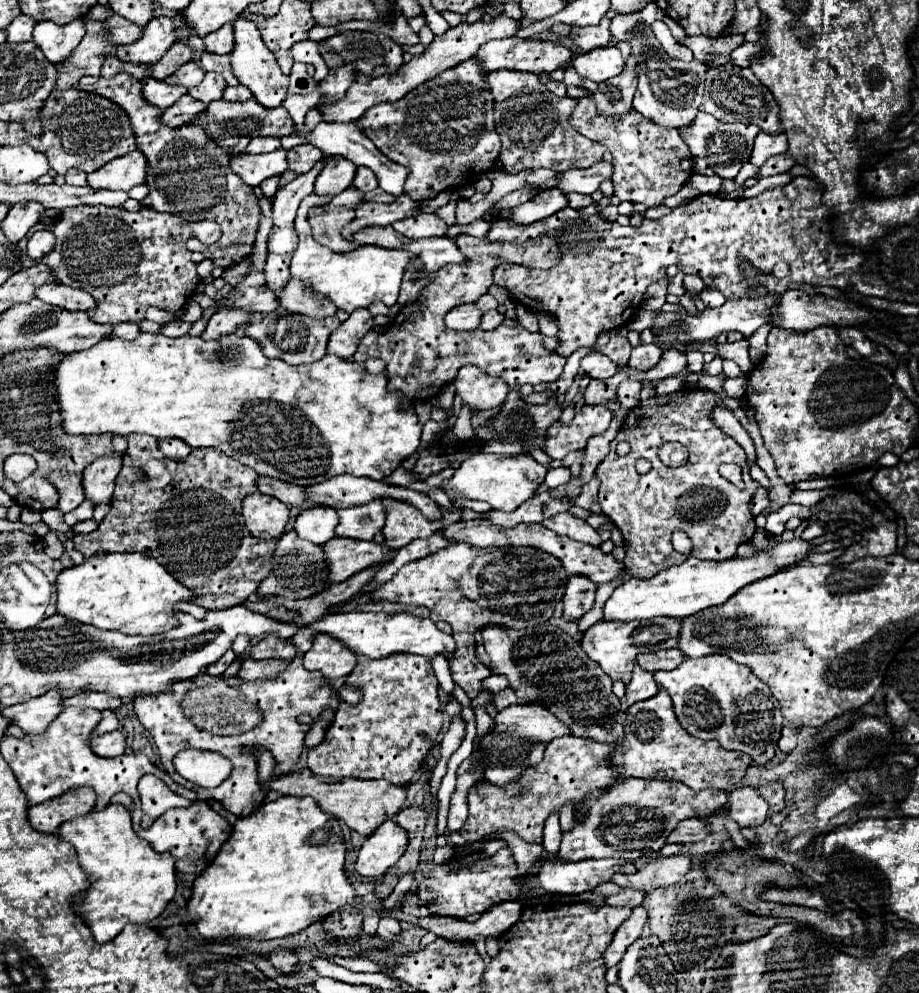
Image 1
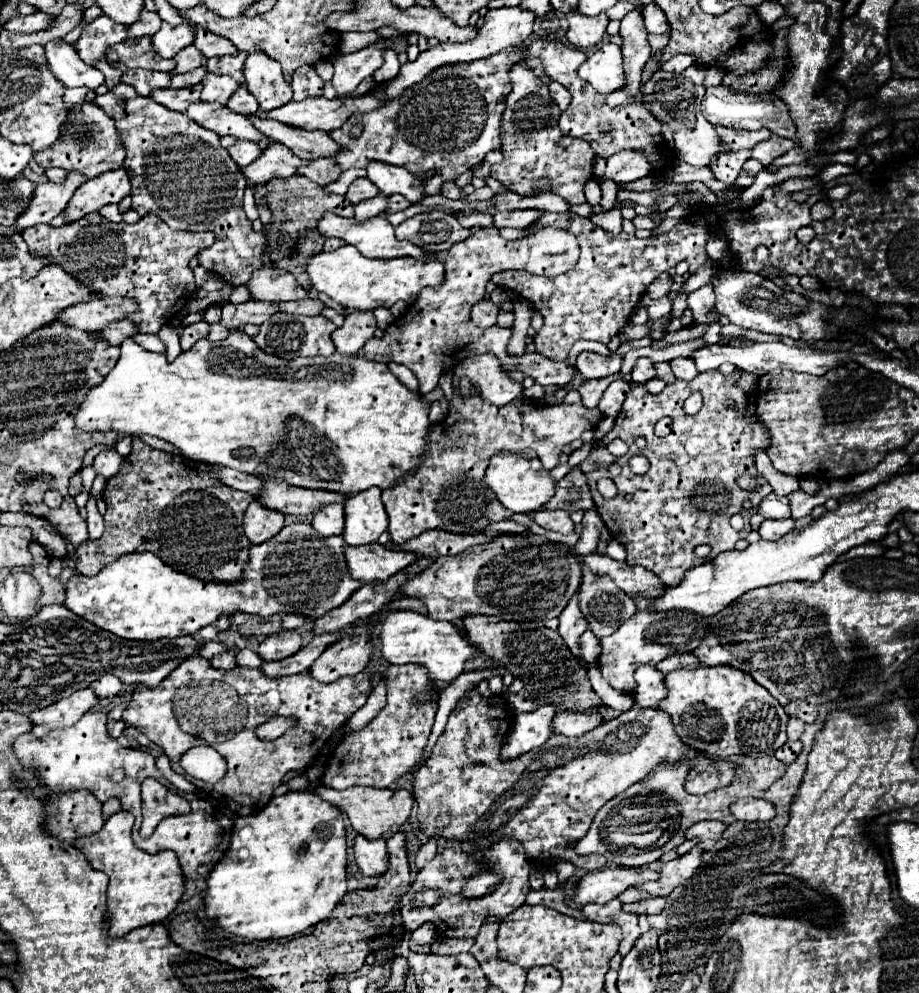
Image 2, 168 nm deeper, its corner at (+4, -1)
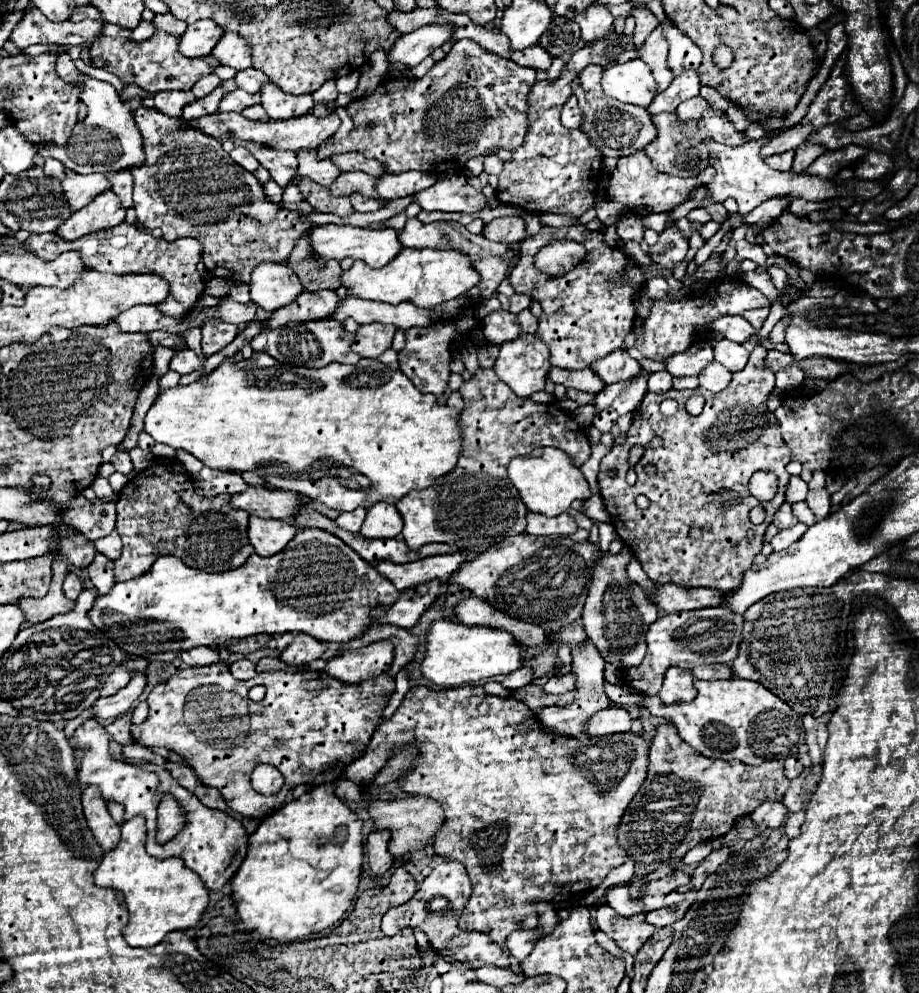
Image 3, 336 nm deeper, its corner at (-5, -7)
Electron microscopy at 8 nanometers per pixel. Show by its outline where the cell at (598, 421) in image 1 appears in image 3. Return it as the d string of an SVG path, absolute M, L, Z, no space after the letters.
M479 368L469 382L463 382L459 388L465 408L461 410L461 432L463 432L463 454L457 462L457 468L443 478L439 478L431 488L415 494L407 494L397 502L397 510L401 512L405 526L403 536L409 548L419 550L425 544L431 542L445 542L455 546L461 552L473 552L481 554L487 550L487 546L493 546L495 542L501 542L507 536L517 536L525 532L525 516L527 506L523 506L519 492L513 488L509 476L507 476L507 464L515 456L531 454L539 446L555 446L565 450L567 454L573 454L579 464L583 464L591 450L589 440L583 432L583 428L573 420L573 416L567 416L563 410L557 408L557 404L537 404L529 398L515 398L515 392L507 388L499 378L495 378L493 368Z

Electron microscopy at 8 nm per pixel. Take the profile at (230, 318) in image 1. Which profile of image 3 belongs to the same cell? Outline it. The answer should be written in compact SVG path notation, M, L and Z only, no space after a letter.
M317 290L317 292L303 292L299 298L275 312L269 314L265 320L267 328L285 326L291 320L323 320L329 318L339 308L341 298L333 290Z

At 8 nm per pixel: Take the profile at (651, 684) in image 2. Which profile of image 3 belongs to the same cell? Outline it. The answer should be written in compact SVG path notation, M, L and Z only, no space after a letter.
M669 668L667 674L665 674L665 682L663 682L663 688L661 688L659 696L665 704L691 702L697 694L693 682L695 682L695 676L693 676L691 670Z

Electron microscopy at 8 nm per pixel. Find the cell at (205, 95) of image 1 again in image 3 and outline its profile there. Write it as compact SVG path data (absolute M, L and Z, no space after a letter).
M233 90L229 92L221 104L219 104L219 112L243 112L249 106L261 104L261 96L259 94L249 94L245 90Z

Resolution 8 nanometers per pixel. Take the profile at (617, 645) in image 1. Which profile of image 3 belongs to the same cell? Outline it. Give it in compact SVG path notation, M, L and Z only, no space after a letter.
M725 606L717 608L701 608L693 612L679 612L679 614L665 614L657 618L649 626L647 632L647 656L641 668L625 672L625 684L635 688L637 692L655 696L661 690L663 674L671 666L693 670L701 664L731 664L737 658L739 644L743 632L743 616L727 610Z

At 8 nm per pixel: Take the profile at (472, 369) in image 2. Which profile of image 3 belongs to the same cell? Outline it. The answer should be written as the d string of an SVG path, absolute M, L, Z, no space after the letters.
M537 334L505 342L495 362L495 374L521 398L545 390L549 370L549 350Z

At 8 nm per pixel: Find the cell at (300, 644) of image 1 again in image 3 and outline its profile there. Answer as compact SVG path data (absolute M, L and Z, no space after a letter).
M431 580L427 584L419 584L415 588L403 590L399 600L389 608L389 610L373 610L373 616L377 622L383 624L393 624L401 628L413 628L423 612L443 594L443 588L439 580Z

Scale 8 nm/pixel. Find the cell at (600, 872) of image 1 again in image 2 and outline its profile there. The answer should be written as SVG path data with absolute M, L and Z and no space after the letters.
M602 868L584 874L578 880L572 898L580 906L586 906L590 902L606 904L608 900L624 892L628 886L632 886L630 868Z

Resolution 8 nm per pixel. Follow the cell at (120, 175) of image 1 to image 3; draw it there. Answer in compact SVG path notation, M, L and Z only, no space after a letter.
M109 190L99 194L91 204L77 210L63 226L59 226L57 234L63 240L73 242L85 234L119 226L123 220L125 220L125 208L121 206L119 196L115 196L115 192Z

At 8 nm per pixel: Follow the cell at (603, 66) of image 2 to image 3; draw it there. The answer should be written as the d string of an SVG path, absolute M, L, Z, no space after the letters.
M635 58L631 62L605 68L603 90L607 96L619 102L647 108L657 96L657 82L649 66L645 66L643 60Z

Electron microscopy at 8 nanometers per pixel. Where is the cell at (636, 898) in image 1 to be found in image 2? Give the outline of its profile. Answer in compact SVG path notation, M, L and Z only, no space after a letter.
M646 898L638 900L632 904L624 904L624 912L634 912L634 914L658 914L664 908L664 898Z

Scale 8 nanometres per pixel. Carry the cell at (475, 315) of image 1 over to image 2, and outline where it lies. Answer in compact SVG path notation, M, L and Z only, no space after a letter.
M482 300L478 304L472 306L470 310L470 320L478 326L478 328L490 328L496 324L496 316L498 316L500 308L490 302L490 300Z

